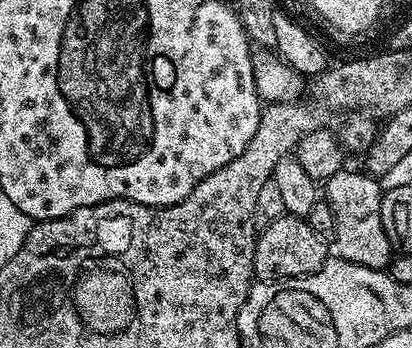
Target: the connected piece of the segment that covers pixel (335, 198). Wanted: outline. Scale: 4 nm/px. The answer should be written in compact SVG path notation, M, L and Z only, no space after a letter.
M346 167L331 179L323 182L323 197L328 201L335 215L335 231L333 237L337 241L336 252L344 261L359 263L359 267L385 269L390 264L395 251L387 239L387 231L383 231L383 215L381 214L380 180L365 171L356 173L352 167Z

